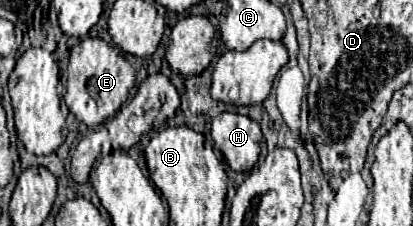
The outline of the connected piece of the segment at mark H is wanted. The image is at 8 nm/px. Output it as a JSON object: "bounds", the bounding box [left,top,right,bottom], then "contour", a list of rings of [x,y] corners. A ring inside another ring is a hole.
{"bounds":[212,111,260,171],"contour":[[[224,111],[212,119],[212,139],[222,151],[230,169],[250,171],[260,155],[260,125],[240,113]]]}

